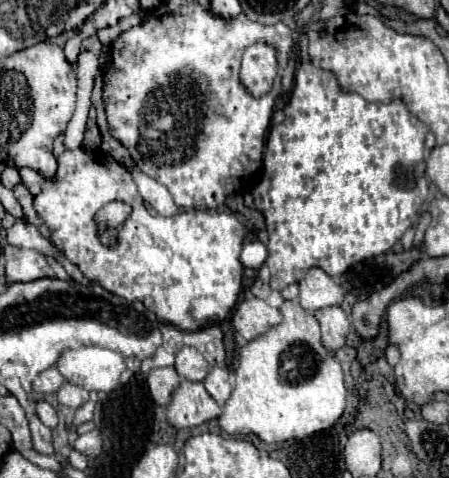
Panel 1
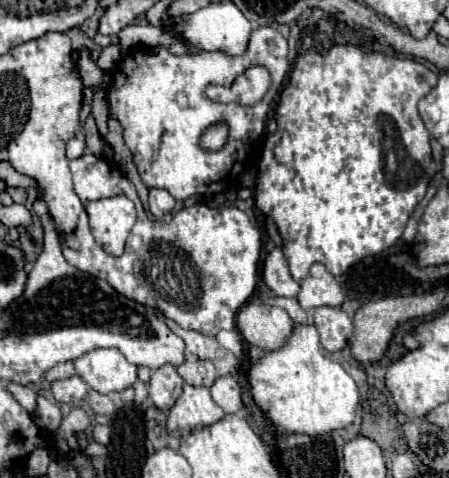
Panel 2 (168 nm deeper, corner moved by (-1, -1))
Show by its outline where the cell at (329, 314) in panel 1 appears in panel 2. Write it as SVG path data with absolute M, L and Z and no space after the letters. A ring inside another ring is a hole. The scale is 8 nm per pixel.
M317 308L313 324L321 336L321 346L327 352L343 350L353 334L353 320L341 308Z

